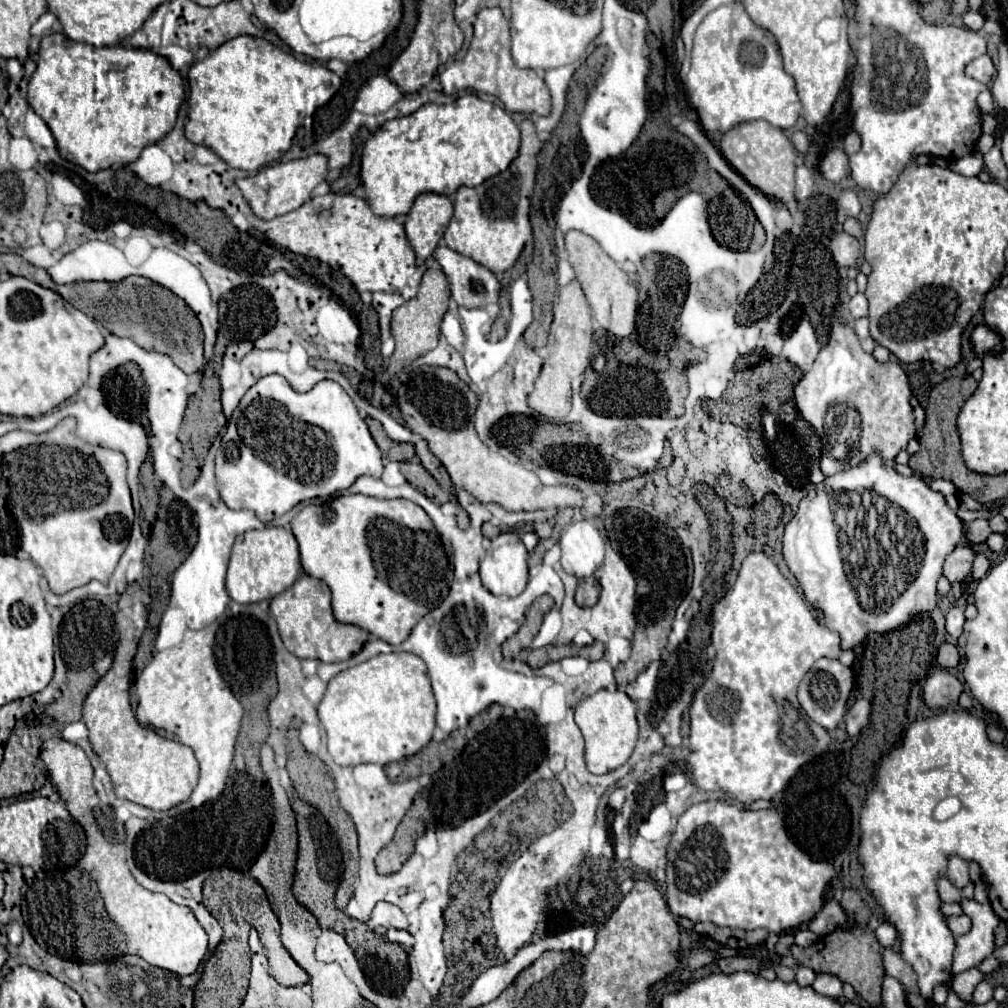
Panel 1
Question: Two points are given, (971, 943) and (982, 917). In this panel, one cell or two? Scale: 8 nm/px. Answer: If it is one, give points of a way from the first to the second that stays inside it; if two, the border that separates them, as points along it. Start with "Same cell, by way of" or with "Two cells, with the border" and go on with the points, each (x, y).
Same cell, by way of (980, 925)

